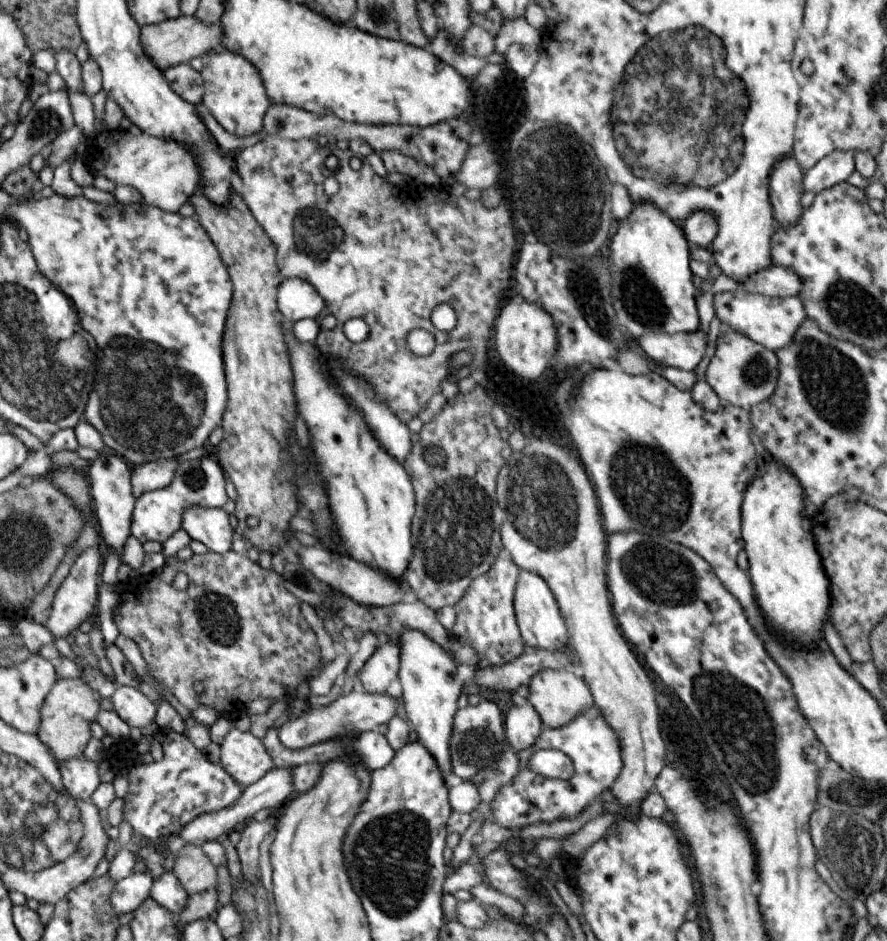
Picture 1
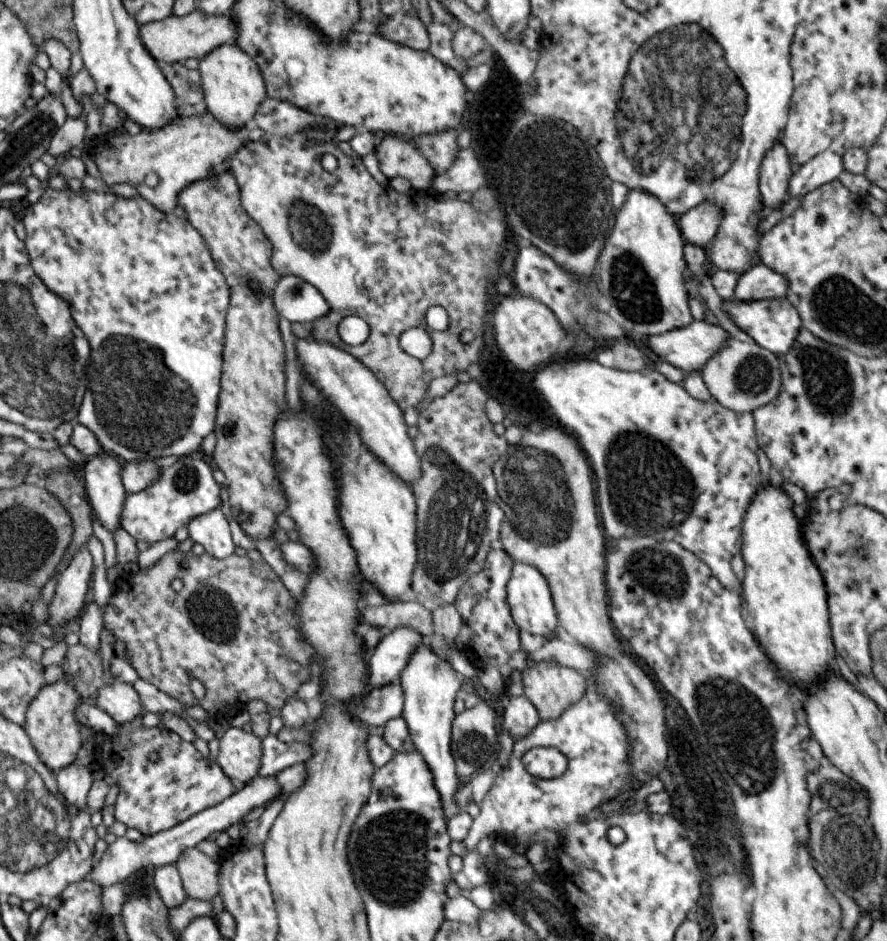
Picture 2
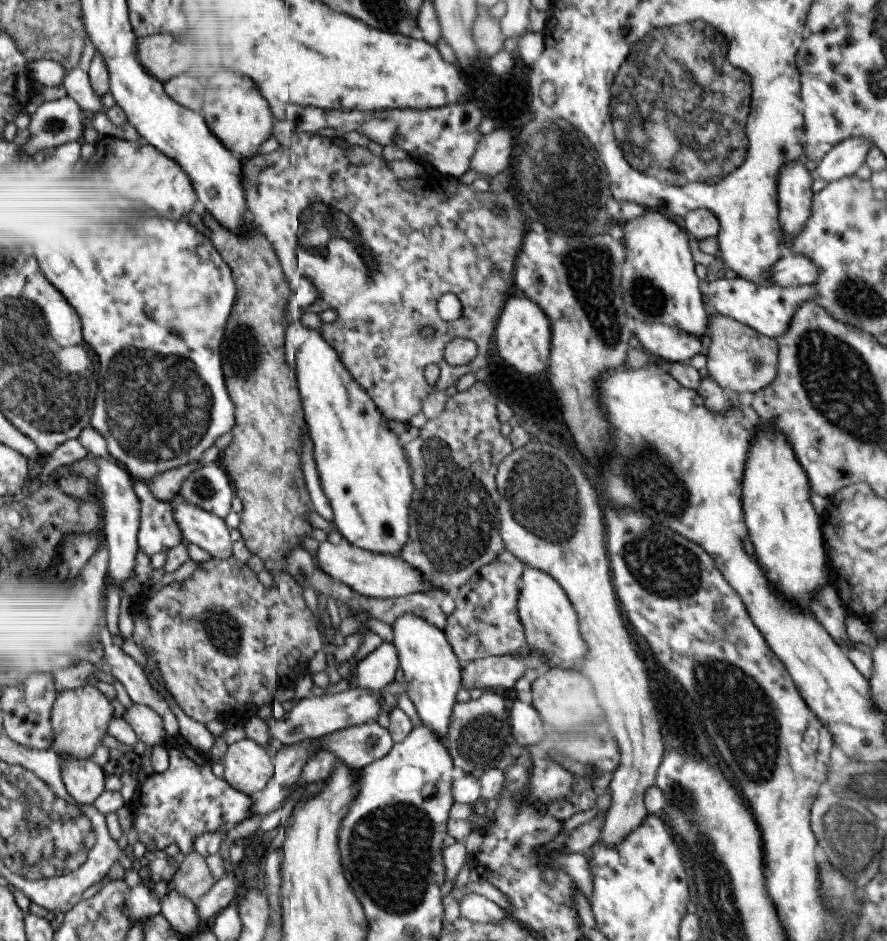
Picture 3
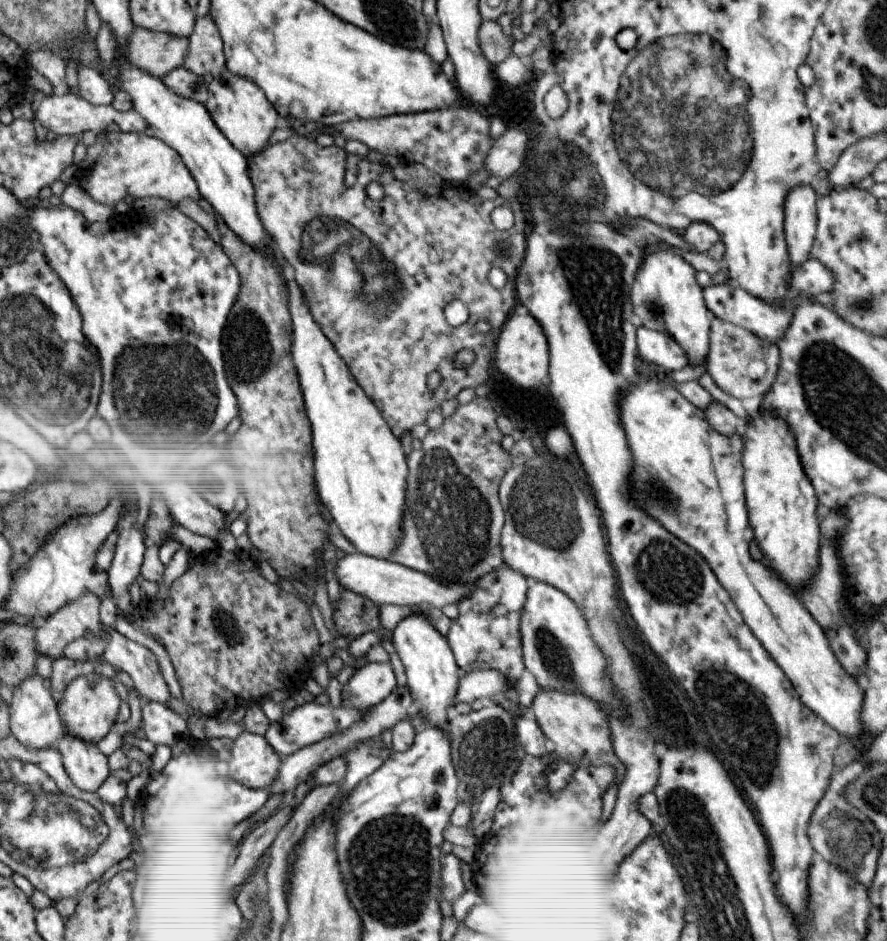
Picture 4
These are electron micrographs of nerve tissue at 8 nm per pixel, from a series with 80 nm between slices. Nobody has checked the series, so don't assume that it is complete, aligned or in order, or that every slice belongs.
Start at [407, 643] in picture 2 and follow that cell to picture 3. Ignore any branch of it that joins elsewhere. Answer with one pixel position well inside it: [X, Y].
[375, 672]

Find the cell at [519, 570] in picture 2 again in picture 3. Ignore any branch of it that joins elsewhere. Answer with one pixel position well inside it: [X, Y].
[549, 618]

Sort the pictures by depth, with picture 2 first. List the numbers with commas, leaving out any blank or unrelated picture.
2, 1, 3, 4

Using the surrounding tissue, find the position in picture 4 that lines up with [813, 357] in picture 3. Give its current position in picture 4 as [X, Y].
[813, 366]

